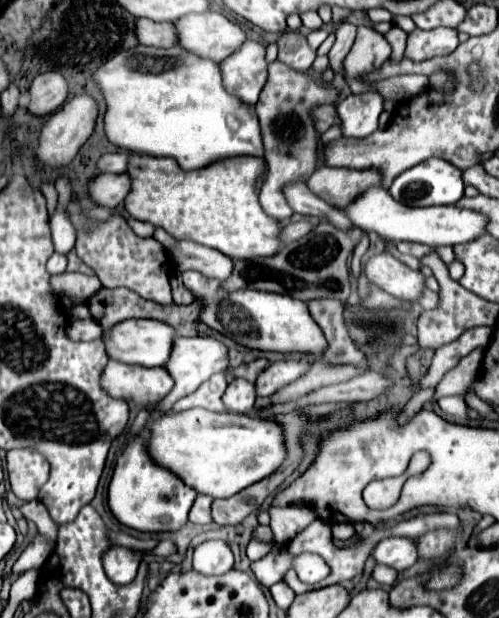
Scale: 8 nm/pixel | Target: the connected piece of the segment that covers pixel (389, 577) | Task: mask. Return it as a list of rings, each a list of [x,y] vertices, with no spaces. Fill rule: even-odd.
[[[375,566],[375,570],[373,570],[373,578],[381,584],[381,586],[393,586],[395,584],[395,580],[397,580],[397,572],[393,570],[393,568],[389,568],[389,566]]]

